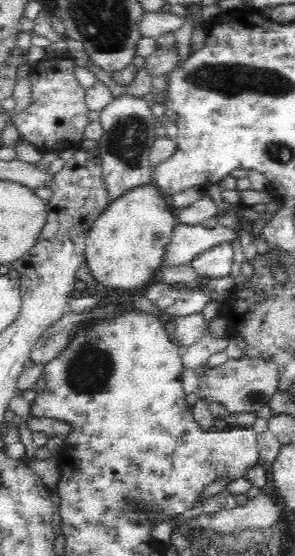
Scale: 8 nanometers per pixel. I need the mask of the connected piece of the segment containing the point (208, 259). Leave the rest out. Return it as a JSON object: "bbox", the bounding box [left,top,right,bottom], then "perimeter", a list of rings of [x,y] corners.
{"bbox":[190,244,234,278],"perimeter":[[[232,244],[210,247],[191,259],[190,265],[198,275],[207,278],[224,278],[230,275],[234,263]]]}

